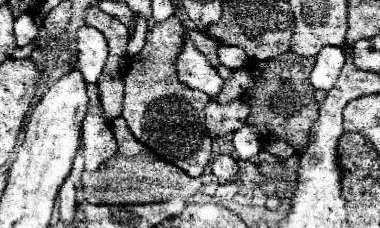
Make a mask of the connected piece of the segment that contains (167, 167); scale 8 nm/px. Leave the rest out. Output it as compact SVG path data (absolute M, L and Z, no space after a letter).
M118 117L112 125L114 139L118 143L116 155L108 163L104 163L96 171L84 171L80 183L76 185L76 203L88 201L88 203L106 203L106 205L128 205L128 203L156 203L160 199L178 195L184 199L190 199L200 191L202 179L190 179L184 171L178 167L172 167L170 163L158 159L152 151L148 151L142 143L134 139L130 133L126 121Z

